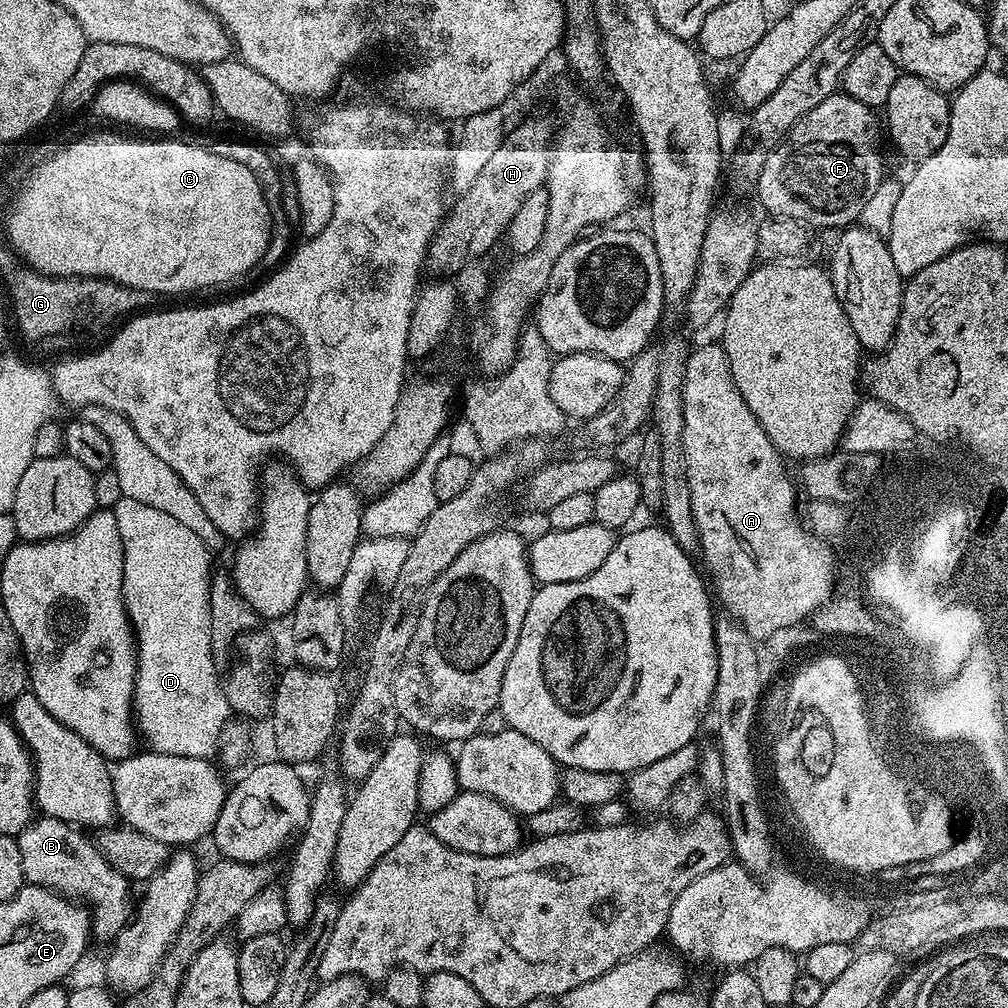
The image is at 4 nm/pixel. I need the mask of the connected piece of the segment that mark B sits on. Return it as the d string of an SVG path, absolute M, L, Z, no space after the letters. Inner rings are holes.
M41 815L33 819L32 823L22 829L20 835L16 837L18 850L22 853L22 874L27 883L40 884L76 902L86 902L87 907L94 910L95 939L108 942L115 938L123 928L128 927L129 919L133 915L134 900L128 897L130 881L121 872L114 870L114 866L110 866L110 862L106 862L104 855L96 849L95 843L89 837L87 840L83 835L87 836L79 827L62 822L53 816Z

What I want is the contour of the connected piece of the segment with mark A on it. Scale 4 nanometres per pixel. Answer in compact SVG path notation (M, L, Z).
M723 343L704 344L689 351L682 402L690 506L694 510L694 522L700 539L698 552L704 555L710 580L712 575L715 595L718 600L720 595L728 611L725 613L731 619L739 620L748 635L757 642L764 639L765 633L776 636L786 626L803 625L832 595L832 552L820 536L808 533L809 529L795 520L797 485L794 480L792 485L784 469L785 461L770 442L766 430L762 430L754 414L750 414L750 406L742 402L742 394L738 394L738 386L734 386L732 381Z

